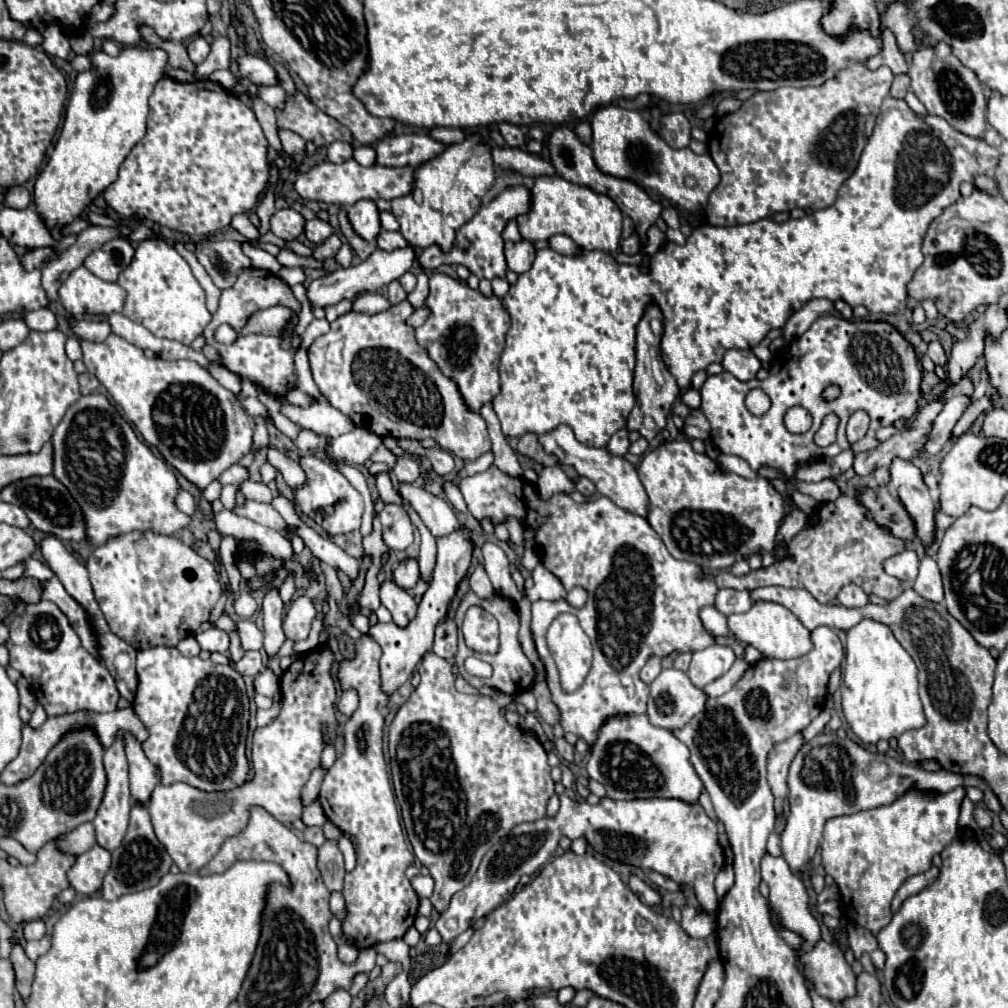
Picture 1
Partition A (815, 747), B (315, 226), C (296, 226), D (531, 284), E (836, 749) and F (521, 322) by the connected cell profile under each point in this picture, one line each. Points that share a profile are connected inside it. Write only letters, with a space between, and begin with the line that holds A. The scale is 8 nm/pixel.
A E
B
C
D F

